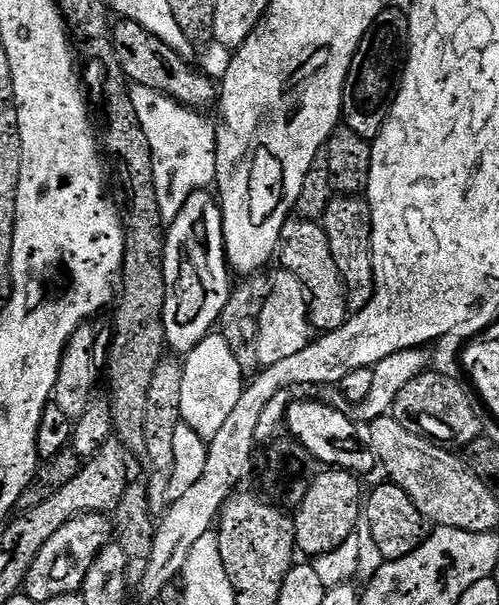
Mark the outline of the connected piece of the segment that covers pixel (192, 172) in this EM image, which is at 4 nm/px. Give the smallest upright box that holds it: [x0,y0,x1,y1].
[133,86,218,225]

